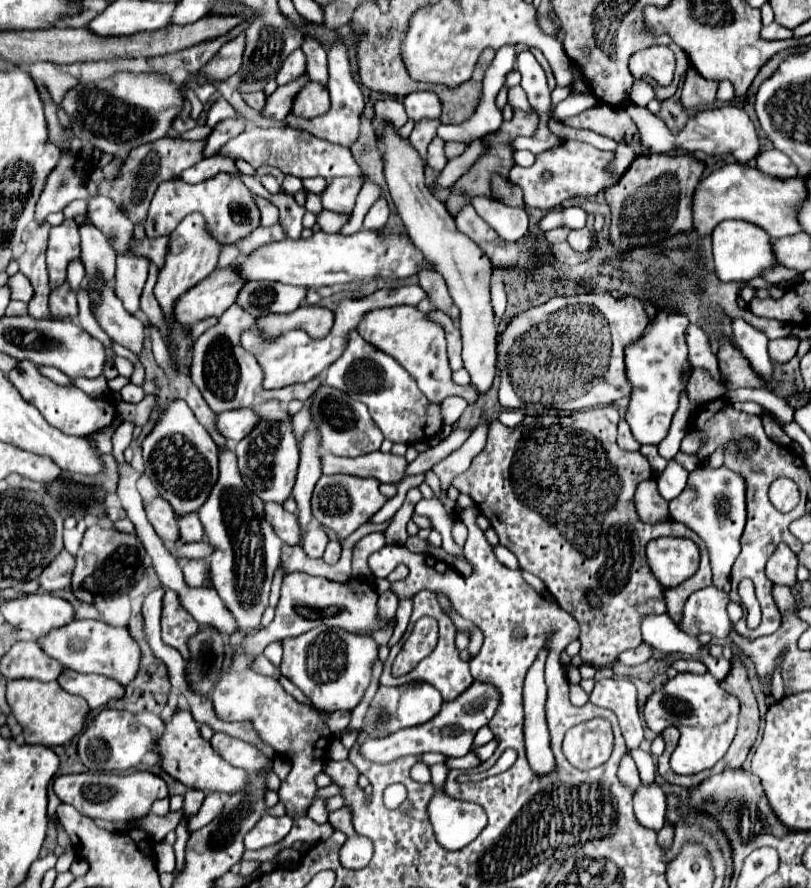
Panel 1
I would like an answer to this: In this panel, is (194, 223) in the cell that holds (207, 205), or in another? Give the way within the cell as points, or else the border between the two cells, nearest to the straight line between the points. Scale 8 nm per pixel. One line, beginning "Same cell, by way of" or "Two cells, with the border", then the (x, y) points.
Two cells, with the border (169, 236), (186, 215), (198, 212), (206, 218), (207, 228), (210, 230), (210, 233), (222, 244)

